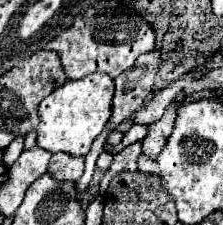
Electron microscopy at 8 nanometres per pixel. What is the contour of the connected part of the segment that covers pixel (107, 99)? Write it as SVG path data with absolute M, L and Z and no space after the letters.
M93 73L79 81L67 81L57 87L41 105L39 105L39 127L37 127L37 145L57 153L65 151L71 155L87 155L93 139L105 129L111 119L115 83L109 75Z

